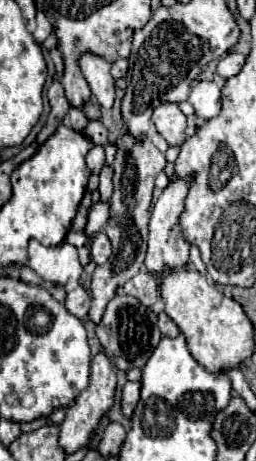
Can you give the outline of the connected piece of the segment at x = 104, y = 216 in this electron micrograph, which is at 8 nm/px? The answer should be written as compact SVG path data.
M105 203L93 205L93 207L91 207L91 213L89 213L89 221L87 221L85 233L87 233L87 235L99 233L99 231L105 227L107 219L109 219L109 205L105 205Z

